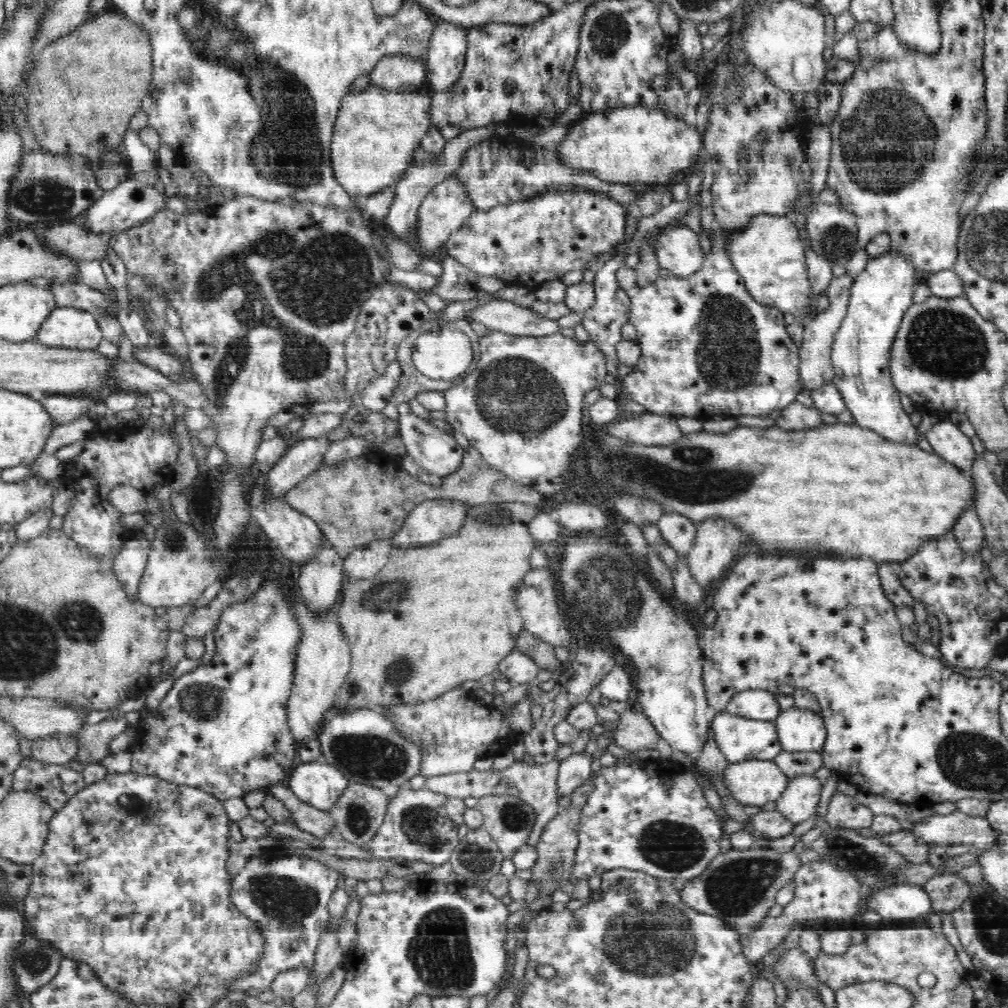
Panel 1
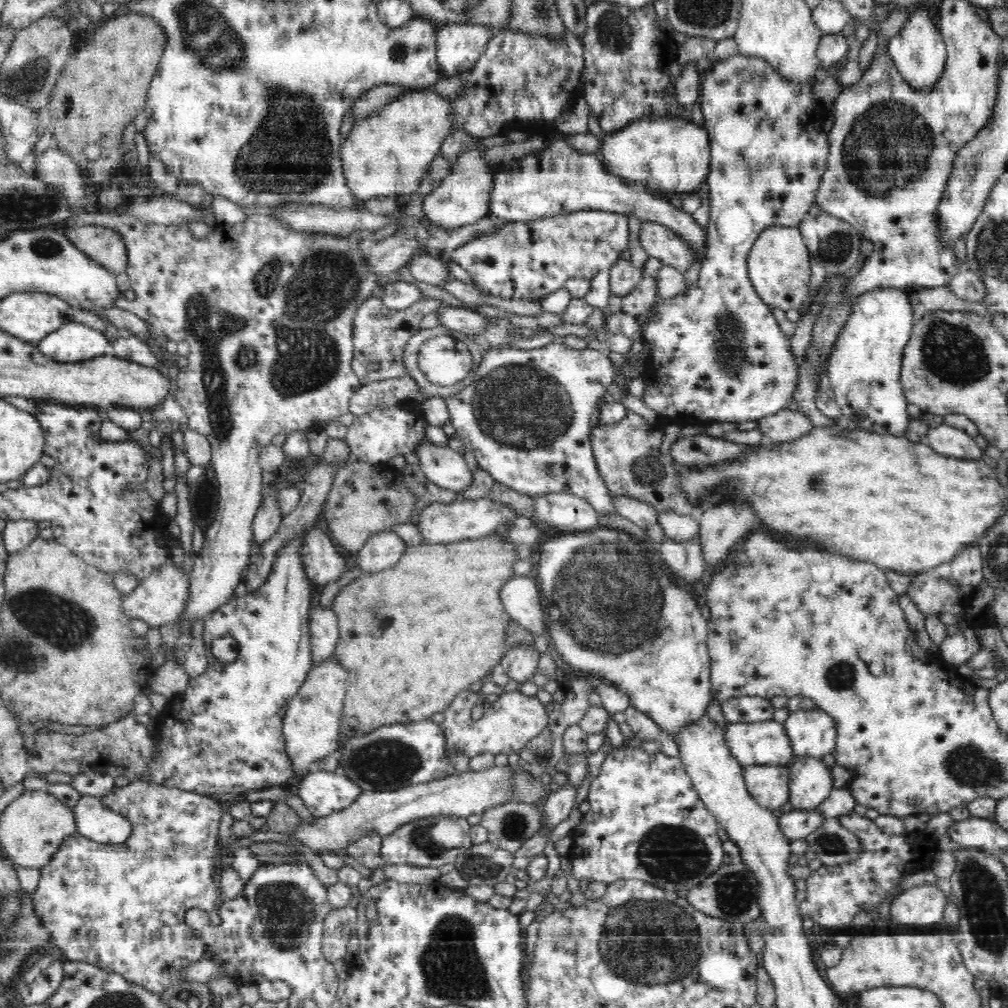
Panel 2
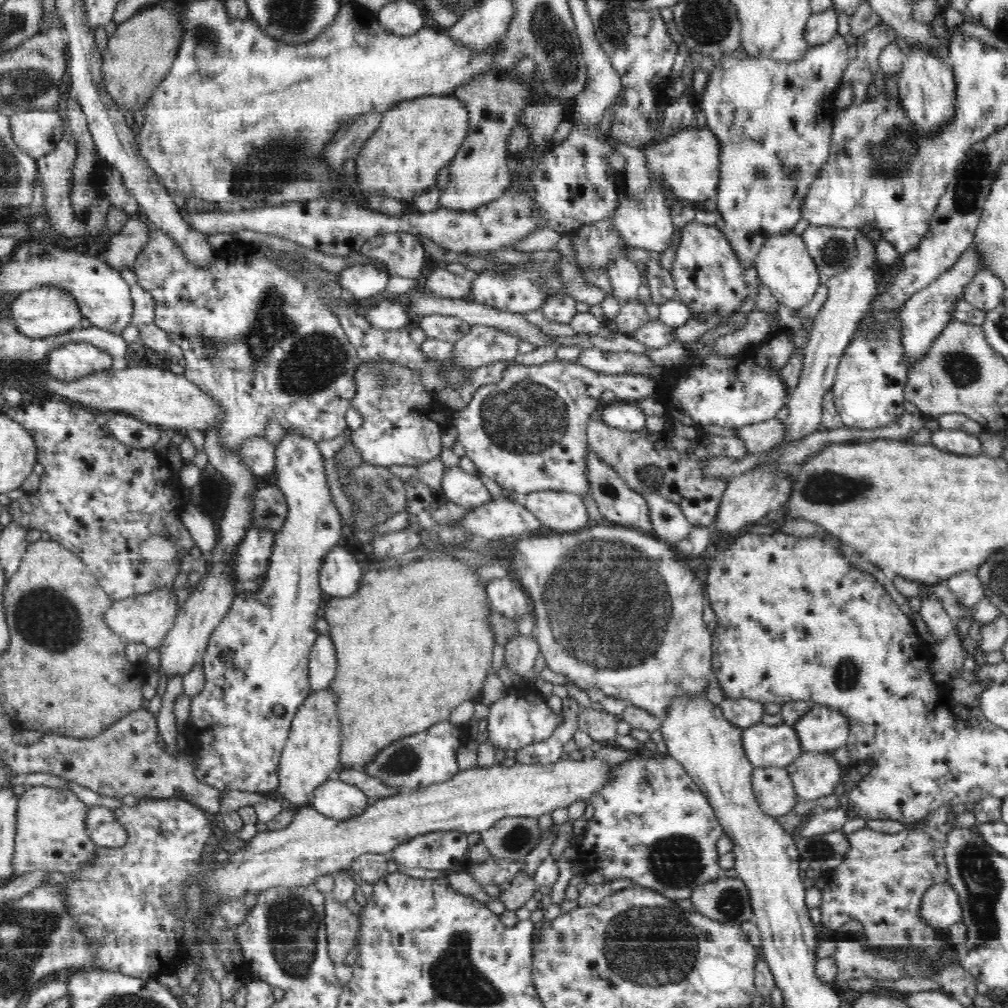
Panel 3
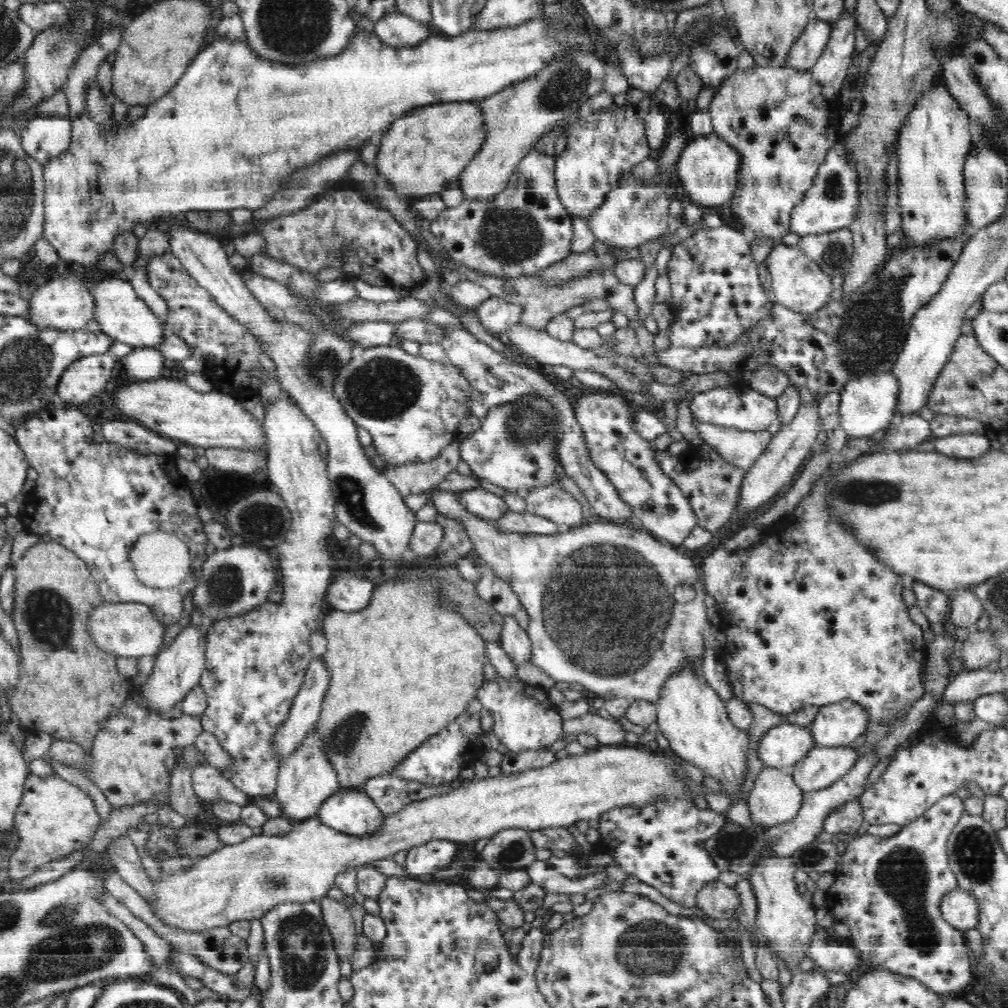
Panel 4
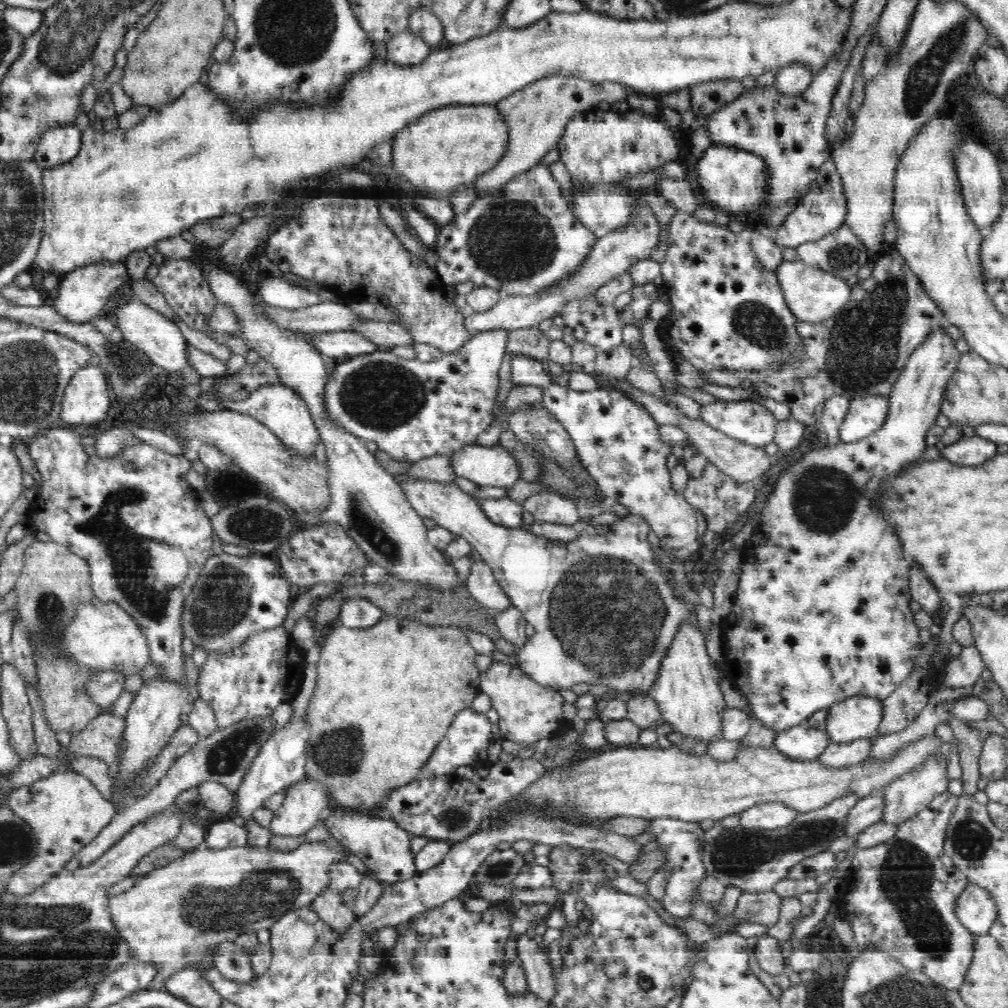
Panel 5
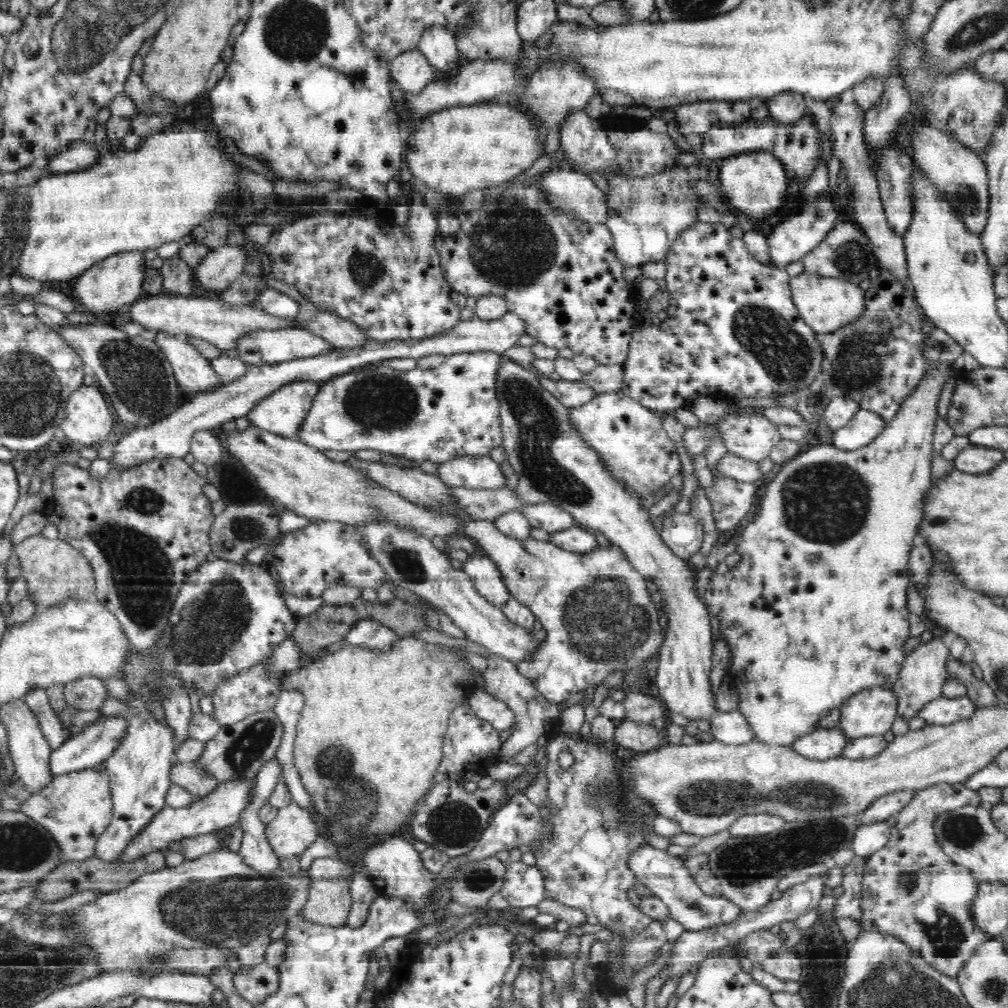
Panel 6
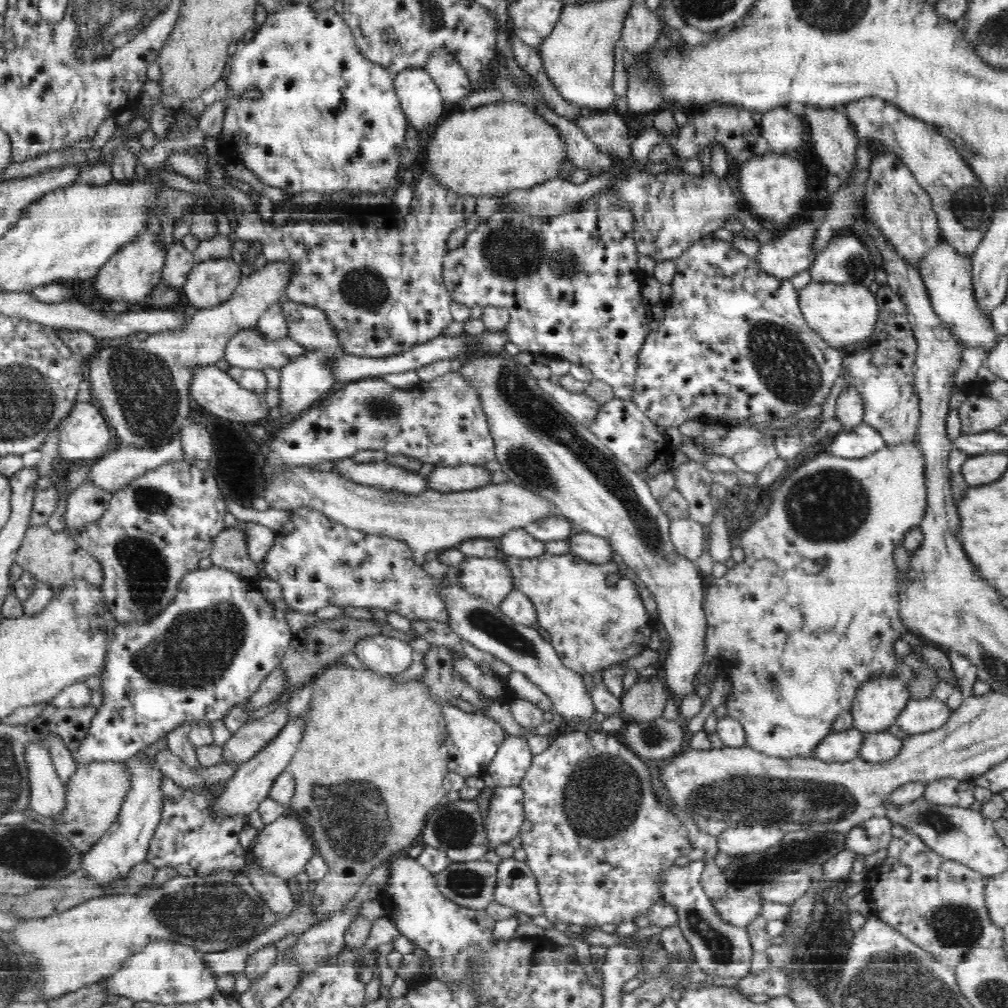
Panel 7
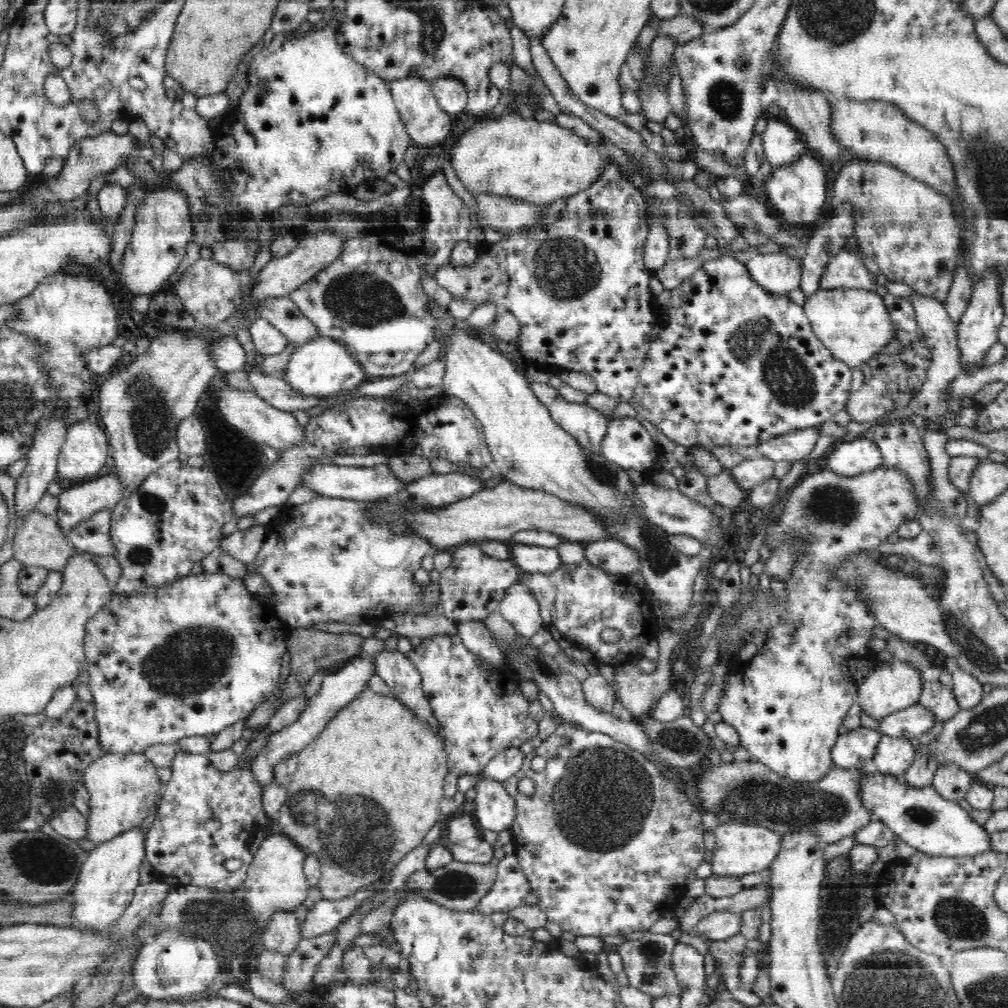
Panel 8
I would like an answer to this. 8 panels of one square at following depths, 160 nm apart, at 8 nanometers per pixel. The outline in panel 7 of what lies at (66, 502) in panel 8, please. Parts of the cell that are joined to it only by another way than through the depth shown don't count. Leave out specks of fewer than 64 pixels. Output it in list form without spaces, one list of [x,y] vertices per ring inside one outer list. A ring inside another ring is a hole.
[[[180,432],[172,442],[162,448],[123,448],[118,447],[108,456],[91,467],[86,481],[112,494],[122,490],[135,478],[142,476],[149,470],[154,470],[162,464],[184,460],[184,447],[180,441]]]

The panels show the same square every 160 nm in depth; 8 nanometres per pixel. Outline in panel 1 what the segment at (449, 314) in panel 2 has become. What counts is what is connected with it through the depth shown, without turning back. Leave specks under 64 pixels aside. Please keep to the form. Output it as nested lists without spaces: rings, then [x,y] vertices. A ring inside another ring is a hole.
[[[502,299],[476,306],[466,320],[481,322],[488,329],[514,336],[544,337],[560,332],[557,320],[542,317],[530,307]]]

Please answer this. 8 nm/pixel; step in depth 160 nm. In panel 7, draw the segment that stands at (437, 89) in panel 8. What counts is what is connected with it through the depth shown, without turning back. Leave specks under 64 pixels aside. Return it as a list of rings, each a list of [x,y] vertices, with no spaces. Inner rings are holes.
[[[445,52],[430,55],[432,55],[432,58],[426,66],[426,71],[430,73],[434,83],[438,85],[444,102],[454,104],[460,98],[469,96],[472,92],[470,79],[467,77],[466,71],[458,64],[458,61],[453,60]]]

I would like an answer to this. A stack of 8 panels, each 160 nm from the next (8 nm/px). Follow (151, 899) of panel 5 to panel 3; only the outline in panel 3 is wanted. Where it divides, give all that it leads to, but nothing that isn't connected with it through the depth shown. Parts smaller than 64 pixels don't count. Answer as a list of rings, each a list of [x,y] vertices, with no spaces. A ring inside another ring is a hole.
[[[598,758],[586,760],[558,760],[550,764],[494,764],[491,767],[473,767],[459,770],[456,776],[449,778],[442,784],[430,785],[422,789],[400,791],[398,794],[375,800],[370,803],[361,816],[352,820],[338,821],[319,813],[315,808],[306,806],[296,809],[293,821],[282,830],[260,829],[256,836],[252,837],[250,846],[244,852],[235,851],[230,858],[228,866],[220,866],[210,870],[206,876],[206,896],[210,902],[210,908],[216,906],[216,902],[230,902],[230,900],[244,900],[247,890],[251,890],[260,896],[270,889],[306,889],[306,884],[314,884],[314,880],[320,874],[340,872],[340,868],[351,866],[356,858],[366,854],[384,855],[387,852],[406,844],[414,837],[426,836],[428,833],[462,832],[468,836],[471,832],[482,834],[486,829],[492,828],[496,822],[506,817],[530,817],[538,820],[539,816],[546,812],[552,812],[556,808],[566,808],[576,800],[588,800],[592,794],[598,794],[604,790],[604,786],[610,782],[608,774],[612,770],[612,764],[604,764]]]

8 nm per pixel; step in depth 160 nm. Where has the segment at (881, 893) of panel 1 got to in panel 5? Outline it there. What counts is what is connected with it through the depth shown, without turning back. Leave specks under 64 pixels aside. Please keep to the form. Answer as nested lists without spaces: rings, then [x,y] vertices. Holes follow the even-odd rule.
[[[970,883],[956,902],[956,913],[970,932],[985,935],[995,921],[997,908],[987,890]]]

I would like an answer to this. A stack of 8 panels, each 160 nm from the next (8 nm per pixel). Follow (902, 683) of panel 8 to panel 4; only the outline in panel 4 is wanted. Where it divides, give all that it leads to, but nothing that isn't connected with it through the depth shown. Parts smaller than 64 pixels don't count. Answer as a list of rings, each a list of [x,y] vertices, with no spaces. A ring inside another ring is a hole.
[[[846,699],[819,707],[810,728],[817,747],[846,747],[866,734],[869,722],[866,707]]]

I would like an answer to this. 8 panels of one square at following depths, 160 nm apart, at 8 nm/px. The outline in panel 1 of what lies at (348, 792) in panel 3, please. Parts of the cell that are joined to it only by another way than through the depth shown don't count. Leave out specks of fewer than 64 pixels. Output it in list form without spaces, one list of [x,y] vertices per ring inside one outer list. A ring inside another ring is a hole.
[[[320,759],[300,762],[286,785],[311,808],[329,812],[348,788],[349,780],[337,768]]]

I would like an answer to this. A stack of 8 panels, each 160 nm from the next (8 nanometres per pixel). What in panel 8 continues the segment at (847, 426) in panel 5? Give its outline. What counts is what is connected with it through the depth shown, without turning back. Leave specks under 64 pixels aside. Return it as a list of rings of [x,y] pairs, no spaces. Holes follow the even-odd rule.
[[[846,438],[827,454],[826,467],[839,476],[854,477],[872,472],[883,463],[882,451],[870,439]]]

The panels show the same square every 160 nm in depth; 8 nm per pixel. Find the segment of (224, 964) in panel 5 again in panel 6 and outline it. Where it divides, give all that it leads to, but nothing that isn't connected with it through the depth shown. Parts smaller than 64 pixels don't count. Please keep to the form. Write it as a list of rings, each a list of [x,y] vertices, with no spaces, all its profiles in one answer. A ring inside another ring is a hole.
[[[262,962],[254,966],[241,965],[233,974],[233,985],[251,1006],[263,1003],[269,994],[276,992],[279,985],[279,970],[276,966]]]

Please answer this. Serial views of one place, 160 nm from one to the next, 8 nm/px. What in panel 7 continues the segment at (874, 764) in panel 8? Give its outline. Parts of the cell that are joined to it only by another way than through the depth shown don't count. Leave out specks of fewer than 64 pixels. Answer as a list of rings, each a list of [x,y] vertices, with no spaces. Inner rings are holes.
[[[893,731],[866,733],[858,757],[871,763],[893,759],[894,756],[898,756],[902,742],[903,738],[894,734]]]

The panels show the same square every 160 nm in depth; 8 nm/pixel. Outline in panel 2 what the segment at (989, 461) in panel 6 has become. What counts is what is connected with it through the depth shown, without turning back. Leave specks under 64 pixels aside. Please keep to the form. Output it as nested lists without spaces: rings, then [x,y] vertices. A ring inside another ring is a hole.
[[[942,423],[930,427],[924,439],[938,454],[962,459],[981,459],[984,452],[966,430]]]

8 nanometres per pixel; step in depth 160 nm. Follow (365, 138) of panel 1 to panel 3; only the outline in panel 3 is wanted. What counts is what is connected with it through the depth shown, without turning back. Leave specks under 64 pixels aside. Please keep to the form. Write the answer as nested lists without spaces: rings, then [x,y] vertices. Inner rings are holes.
[[[453,96],[420,97],[412,101],[402,101],[384,113],[381,124],[368,137],[360,154],[356,156],[356,184],[366,198],[372,194],[384,195],[400,202],[411,204],[426,186],[436,185],[436,174],[442,166],[450,166],[461,150],[462,142],[468,136],[469,112],[464,103]]]

